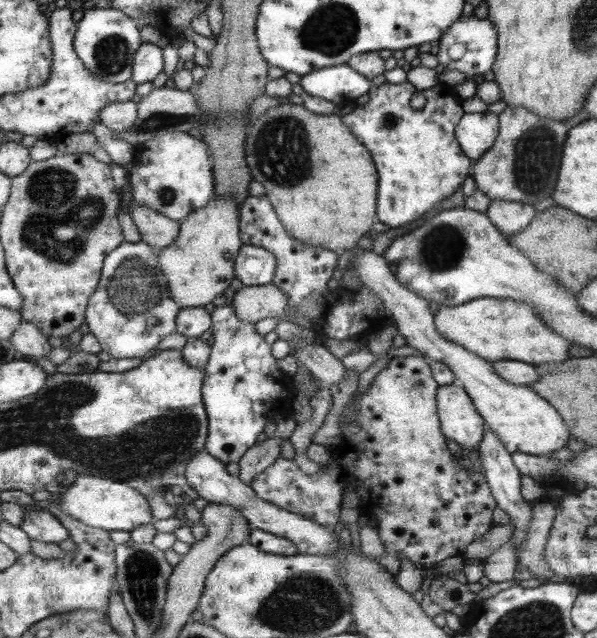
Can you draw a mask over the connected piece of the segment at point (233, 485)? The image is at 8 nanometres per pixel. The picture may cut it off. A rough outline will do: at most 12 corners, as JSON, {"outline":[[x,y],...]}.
{"outline":[[206,451],[186,463],[185,487],[237,508],[253,529],[328,555],[332,528],[257,496]]}

